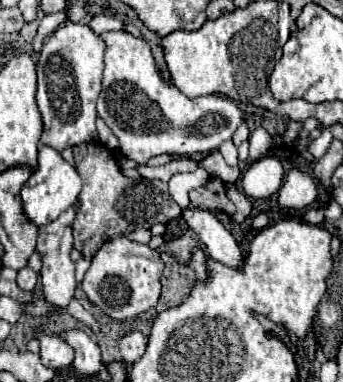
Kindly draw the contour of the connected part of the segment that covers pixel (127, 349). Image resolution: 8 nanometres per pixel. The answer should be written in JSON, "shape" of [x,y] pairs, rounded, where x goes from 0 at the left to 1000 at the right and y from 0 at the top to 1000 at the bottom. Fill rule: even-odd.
{"shape":[[[385,866],[350,887],[350,924],[362,950],[402,945],[420,929],[420,919],[426,919],[426,893],[408,866]]]}

